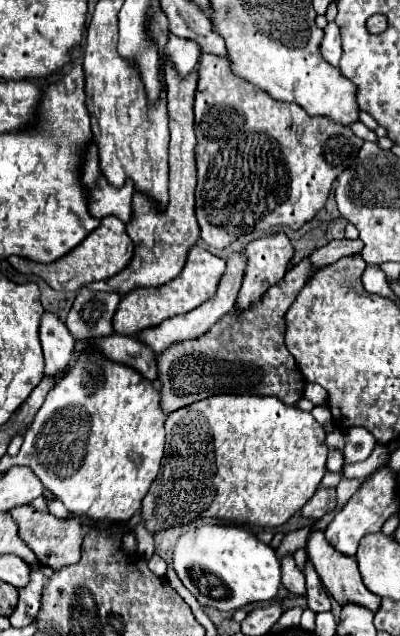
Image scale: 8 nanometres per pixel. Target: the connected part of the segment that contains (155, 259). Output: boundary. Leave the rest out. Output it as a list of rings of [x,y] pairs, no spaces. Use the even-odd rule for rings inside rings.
[[[167,67],[167,111],[169,111],[169,205],[165,213],[159,213],[155,203],[141,193],[133,195],[133,215],[127,223],[127,233],[133,239],[135,255],[129,265],[115,277],[115,281],[95,281],[85,285],[91,291],[117,291],[129,293],[137,287],[161,287],[175,279],[187,259],[189,249],[199,239],[199,225],[195,219],[195,133],[193,133],[193,97],[195,97],[197,73],[181,79]]]

